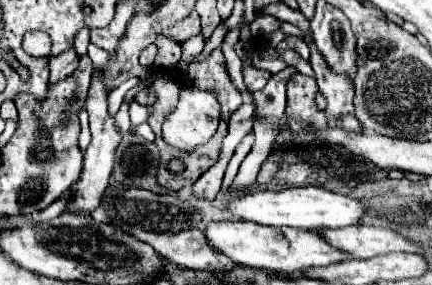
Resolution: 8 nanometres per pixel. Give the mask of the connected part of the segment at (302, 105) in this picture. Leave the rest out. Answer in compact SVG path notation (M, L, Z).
M296 73L288 81L286 115L294 117L294 119L298 117L300 121L308 121L308 123L312 123L316 127L324 127L326 125L326 113L318 109L316 93L318 93L316 79Z

